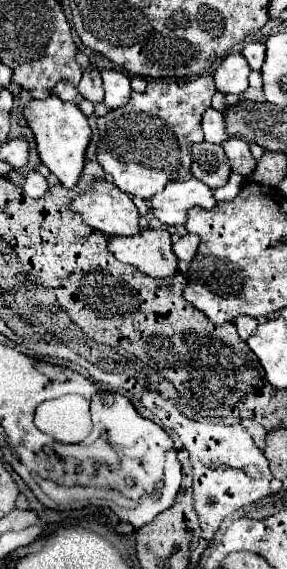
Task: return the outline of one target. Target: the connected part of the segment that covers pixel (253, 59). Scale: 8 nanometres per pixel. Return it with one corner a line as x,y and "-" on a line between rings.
248,42
242,50
252,70
262,70
262,62
266,60
266,46
260,42

